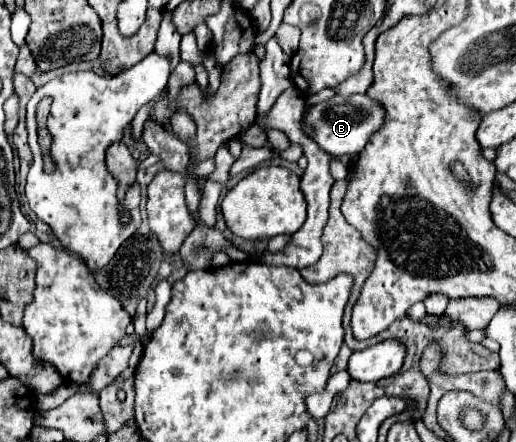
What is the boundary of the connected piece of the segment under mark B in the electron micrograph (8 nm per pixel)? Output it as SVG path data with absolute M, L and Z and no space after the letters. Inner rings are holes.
M353 94L349 98L335 96L327 102L319 102L311 106L311 110L307 112L307 120L311 120L311 126L315 128L313 140L333 158L341 154L361 152L369 142L369 138L385 124L385 118L387 118L387 110L367 94Z

